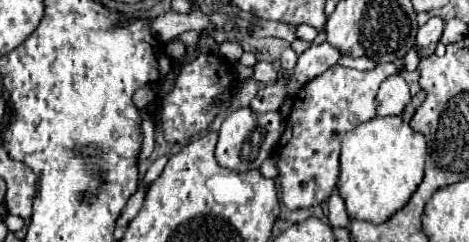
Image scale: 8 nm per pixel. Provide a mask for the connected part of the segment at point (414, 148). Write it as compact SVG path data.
M375 117L367 123L361 123L343 137L341 145L343 145L341 175L339 175L337 189L339 189L341 197L345 199L349 217L353 217L353 219L363 219L363 221L371 221L371 223L387 221L387 217L397 213L411 199L411 195L423 181L423 167L425 167L425 159L427 159L425 137L421 133L413 131L409 127L409 123L405 123L401 117Z

